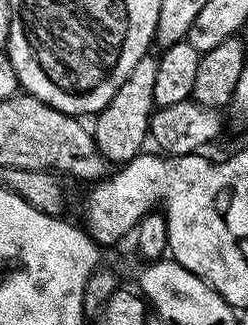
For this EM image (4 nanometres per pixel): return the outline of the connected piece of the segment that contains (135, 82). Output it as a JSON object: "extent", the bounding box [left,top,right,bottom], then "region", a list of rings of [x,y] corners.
{"extent":[93,55,159,167],"region":[[[148,55],[143,57],[129,71],[129,79],[121,83],[117,89],[117,95],[101,110],[94,114],[93,136],[101,155],[112,166],[118,167],[132,161],[138,153],[144,152],[148,144],[151,131],[151,114],[155,112],[157,106],[153,99],[153,87],[157,83],[157,71],[159,70],[158,56]]]}

